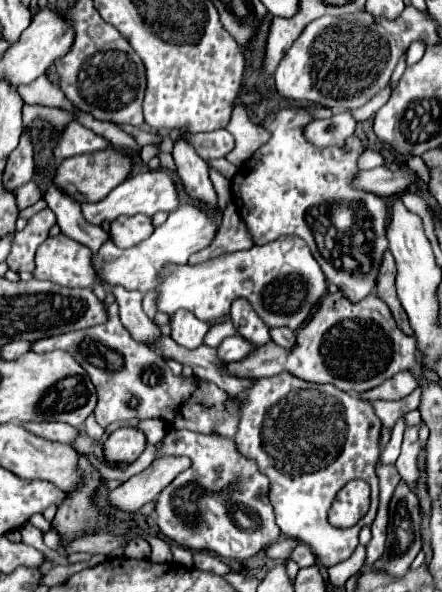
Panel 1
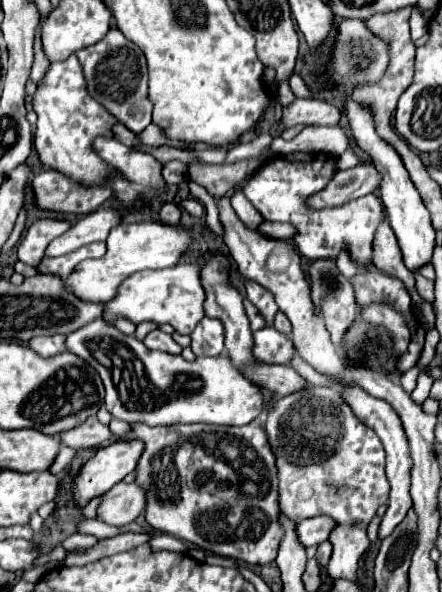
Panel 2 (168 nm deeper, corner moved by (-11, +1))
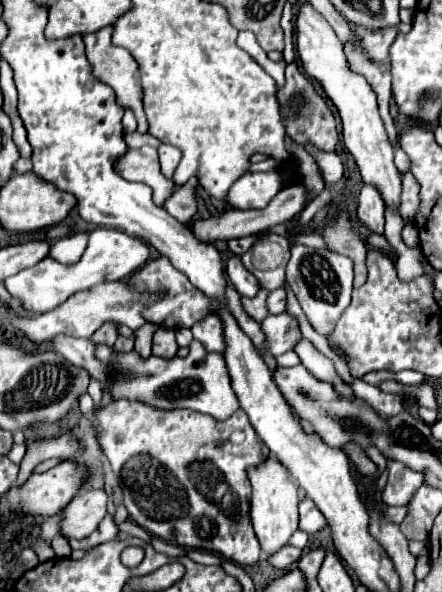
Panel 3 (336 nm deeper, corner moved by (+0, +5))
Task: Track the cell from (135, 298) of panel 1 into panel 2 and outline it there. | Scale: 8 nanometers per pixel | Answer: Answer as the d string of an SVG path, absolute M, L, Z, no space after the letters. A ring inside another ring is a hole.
M155 329L155 331L151 331L145 339L143 339L143 343L149 347L149 349L157 349L157 351L167 351L167 353L171 353L171 355L181 355L181 347L167 335L167 333L163 333L161 329Z

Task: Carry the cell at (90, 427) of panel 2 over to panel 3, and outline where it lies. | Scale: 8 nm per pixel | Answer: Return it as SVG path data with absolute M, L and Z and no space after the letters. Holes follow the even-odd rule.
M118 399L98 413L92 413L90 421L100 435L102 451L118 477L124 493L122 503L136 525L164 541L220 553L242 567L254 565L260 559L260 545L250 521L252 487L246 469L250 465L260 465L268 457L268 447L260 443L242 409L226 421L216 421L190 409L152 409L140 401Z

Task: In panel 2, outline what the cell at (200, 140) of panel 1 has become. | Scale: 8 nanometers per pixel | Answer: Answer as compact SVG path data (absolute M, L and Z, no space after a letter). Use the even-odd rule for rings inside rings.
M341 123L337 125L307 125L293 141L283 141L281 137L273 139L269 151L275 155L293 153L293 151L307 151L307 153L327 153L327 155L341 155L349 149L349 133Z

